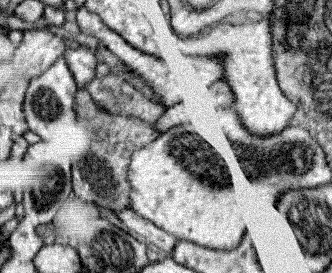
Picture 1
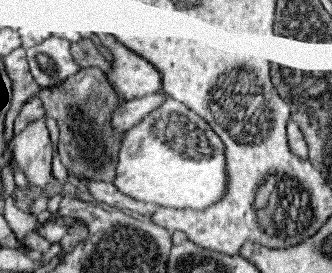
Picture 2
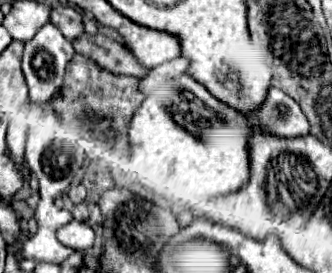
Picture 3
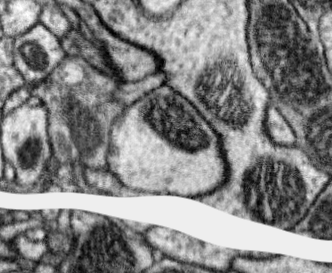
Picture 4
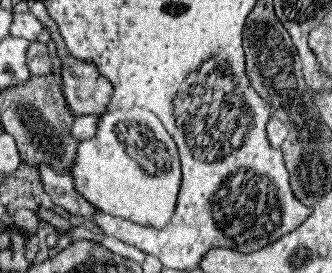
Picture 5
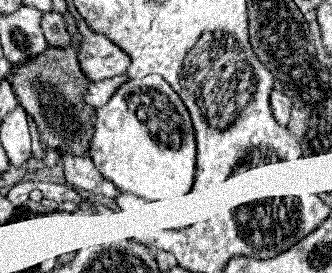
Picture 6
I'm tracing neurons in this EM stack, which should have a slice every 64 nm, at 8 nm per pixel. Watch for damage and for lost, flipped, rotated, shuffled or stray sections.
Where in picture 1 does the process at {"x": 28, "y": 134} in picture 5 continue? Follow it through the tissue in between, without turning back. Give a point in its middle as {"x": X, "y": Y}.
{"x": 99, "y": 150}

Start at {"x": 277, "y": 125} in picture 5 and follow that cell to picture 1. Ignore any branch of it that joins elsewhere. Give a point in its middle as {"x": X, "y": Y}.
{"x": 219, "y": 206}

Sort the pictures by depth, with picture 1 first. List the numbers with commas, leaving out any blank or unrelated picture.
1, 3, 4, 2, 6, 5

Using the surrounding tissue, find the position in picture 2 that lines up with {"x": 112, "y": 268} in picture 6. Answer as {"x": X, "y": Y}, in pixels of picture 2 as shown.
{"x": 126, "y": 250}

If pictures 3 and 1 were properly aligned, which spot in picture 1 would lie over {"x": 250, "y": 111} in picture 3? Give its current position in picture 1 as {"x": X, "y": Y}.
{"x": 270, "y": 152}

